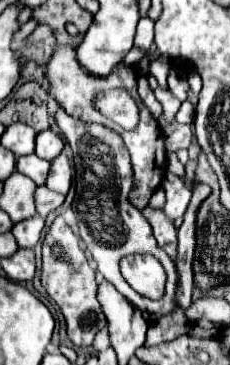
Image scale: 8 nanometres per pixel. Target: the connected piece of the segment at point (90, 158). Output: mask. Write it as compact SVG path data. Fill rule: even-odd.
M58 107L54 119L56 119L60 133L64 135L64 139L68 141L74 153L72 159L74 159L74 169L76 169L76 199L72 207L78 215L80 237L86 243L86 249L92 253L94 261L98 263L98 269L104 275L104 279L108 279L132 305L136 305L144 313L144 319L152 325L160 319L160 315L168 315L176 309L174 295L178 287L178 271L176 271L176 263L158 247L152 235L150 223L128 201L128 193L134 181L128 149L116 131L104 125L98 125L98 123L84 123L80 119L72 119L62 107ZM132 253L150 253L166 269L168 283L166 283L166 293L162 299L158 301L144 299L134 289L130 289L130 285L120 275L120 267L118 267L120 259Z

